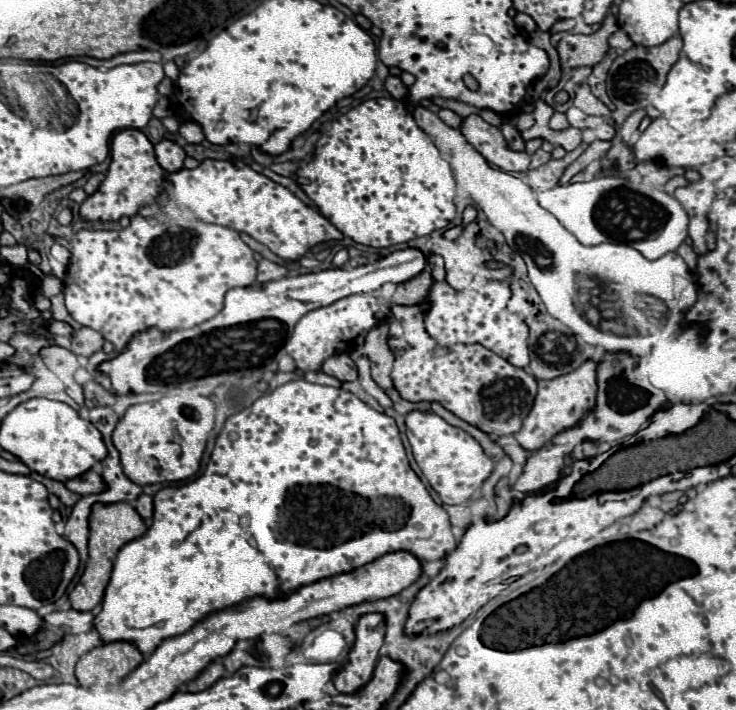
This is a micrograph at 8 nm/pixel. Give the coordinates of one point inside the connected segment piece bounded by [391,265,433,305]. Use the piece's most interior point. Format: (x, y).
(414, 291)

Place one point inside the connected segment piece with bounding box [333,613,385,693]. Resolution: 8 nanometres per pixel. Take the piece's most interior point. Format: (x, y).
(370, 629)

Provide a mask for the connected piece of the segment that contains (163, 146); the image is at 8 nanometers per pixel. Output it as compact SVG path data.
M169 139L159 141L155 145L155 155L157 155L159 165L167 171L179 171L183 167L185 151L177 141L169 141Z

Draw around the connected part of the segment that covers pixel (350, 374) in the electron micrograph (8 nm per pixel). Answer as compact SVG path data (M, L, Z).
M335 355L335 357L328 358L325 363L323 363L322 371L328 375L333 375L339 381L348 382L357 381L357 367L355 369L355 357L343 357L343 355Z

